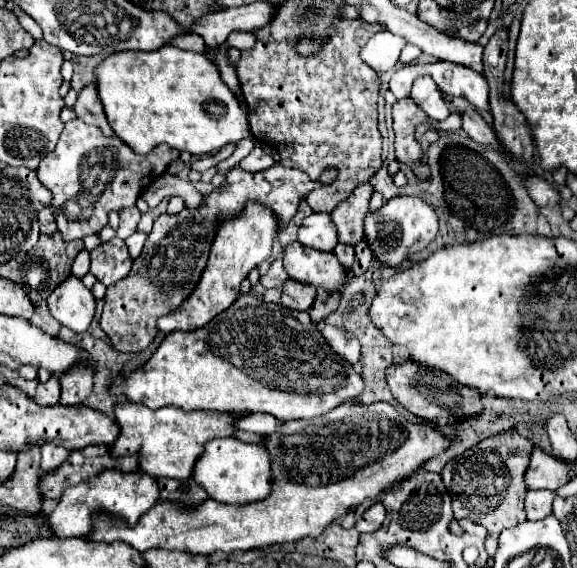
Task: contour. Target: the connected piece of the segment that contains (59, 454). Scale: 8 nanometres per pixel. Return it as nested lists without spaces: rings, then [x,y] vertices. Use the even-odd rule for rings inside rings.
[[[43,444],[41,446],[41,470],[53,472],[63,464],[63,460],[69,456],[69,450],[55,444]]]

